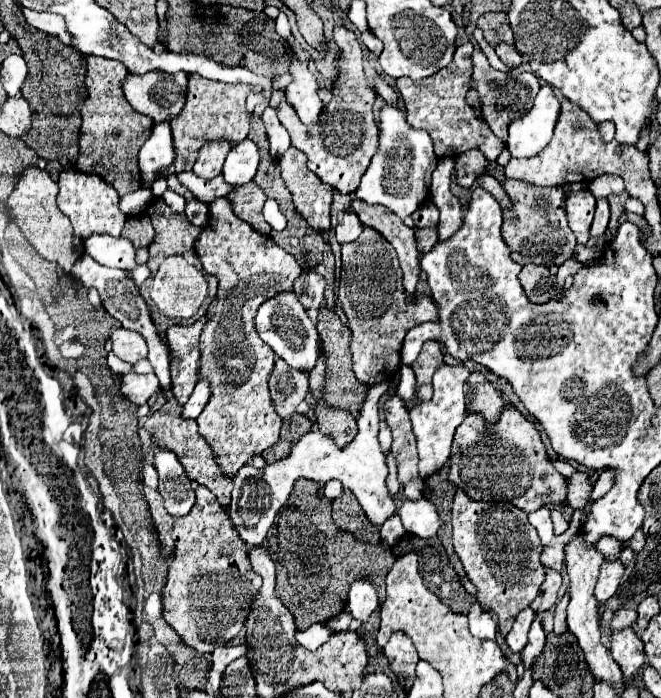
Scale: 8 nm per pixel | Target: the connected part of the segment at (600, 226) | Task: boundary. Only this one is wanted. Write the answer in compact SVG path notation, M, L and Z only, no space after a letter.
M596 199L596 213L594 213L594 223L590 229L592 237L598 237L606 231L608 227L608 219L610 219L610 209L608 209L608 201L606 199Z

